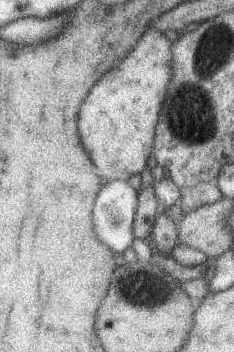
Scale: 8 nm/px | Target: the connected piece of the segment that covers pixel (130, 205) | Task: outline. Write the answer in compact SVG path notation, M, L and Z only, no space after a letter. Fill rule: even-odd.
M112 180L103 186L100 198L98 198L98 210L96 214L96 226L98 226L98 236L102 238L102 242L106 242L110 248L118 255L124 254L132 244L136 242L136 232L134 232L134 224L136 224L137 214L140 206L140 190L136 190L130 182L126 180Z

